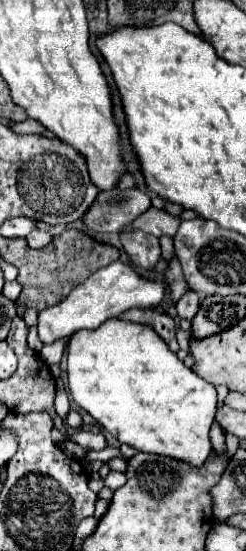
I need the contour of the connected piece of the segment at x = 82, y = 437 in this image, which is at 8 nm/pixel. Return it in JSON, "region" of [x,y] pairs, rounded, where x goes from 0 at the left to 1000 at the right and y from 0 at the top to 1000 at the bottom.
{"region":[[[297,782],[289,786],[289,800],[329,808],[337,815],[378,815],[378,819],[411,819],[435,811],[435,800],[411,786],[346,786],[346,782]]]}

